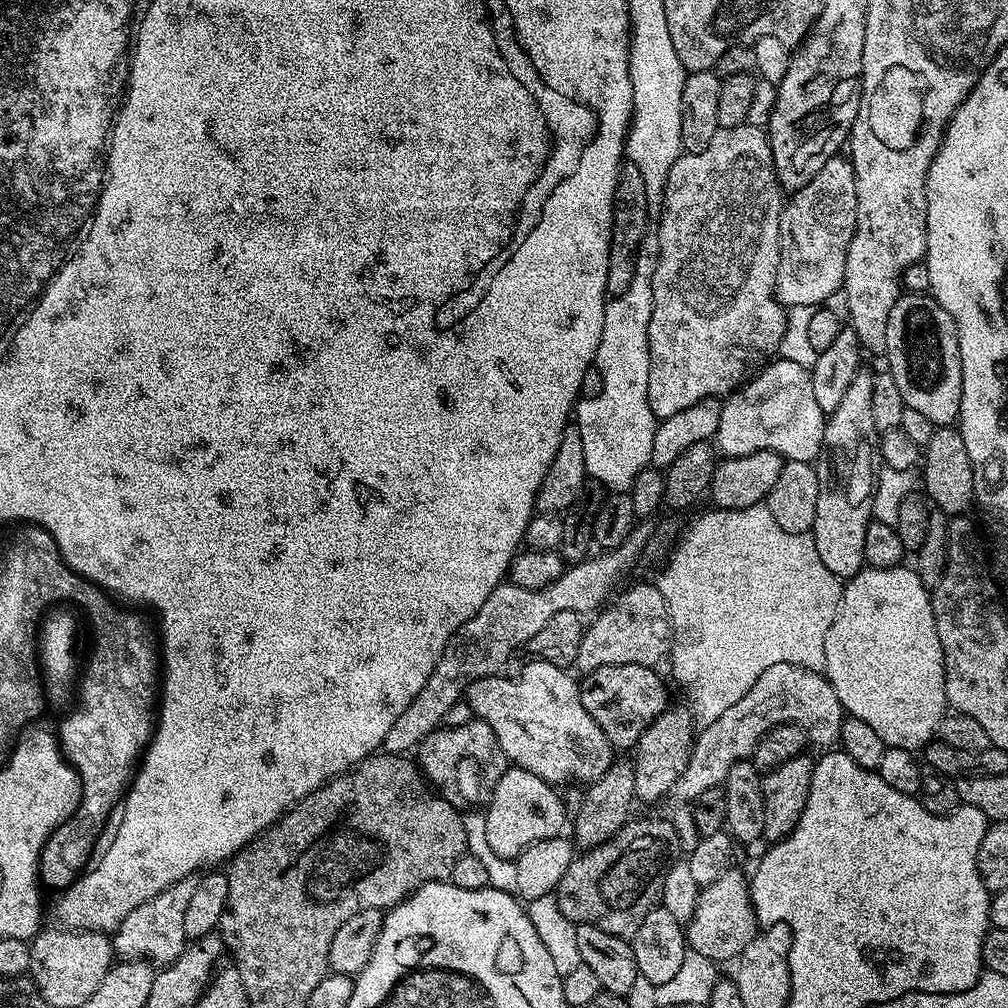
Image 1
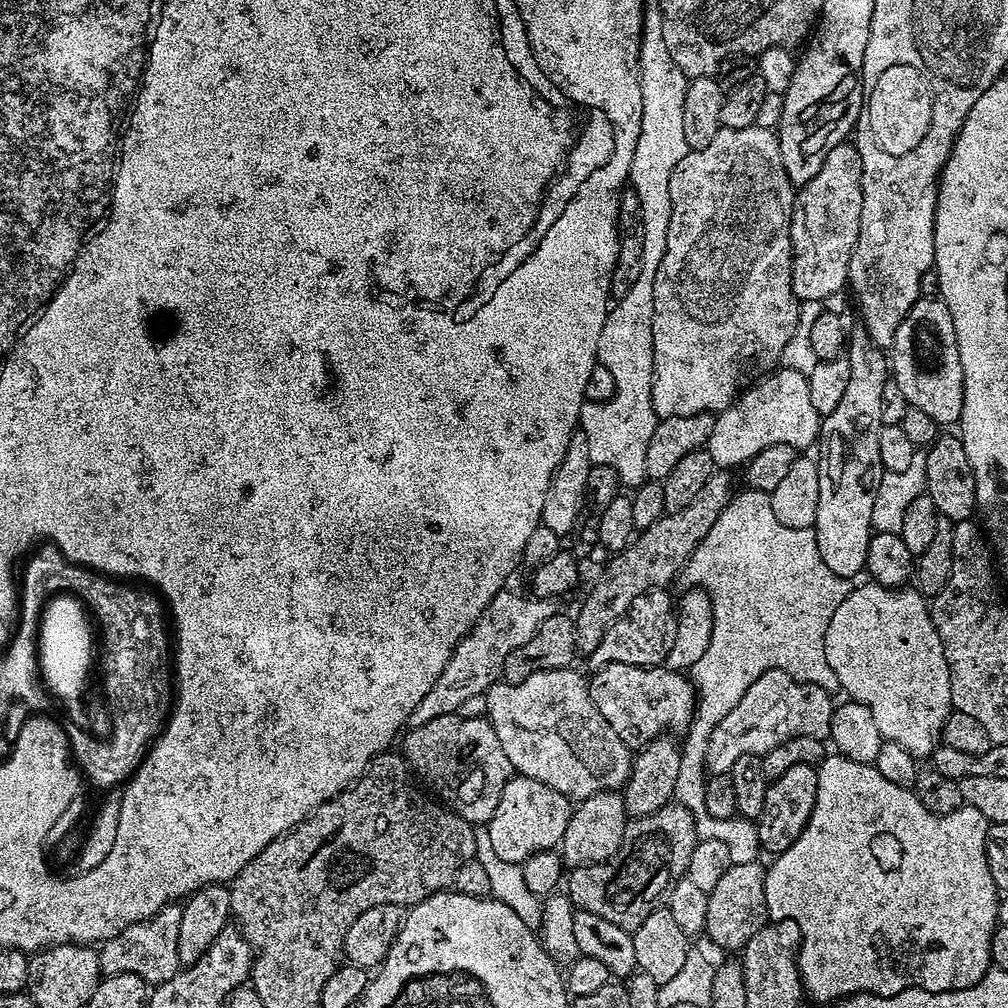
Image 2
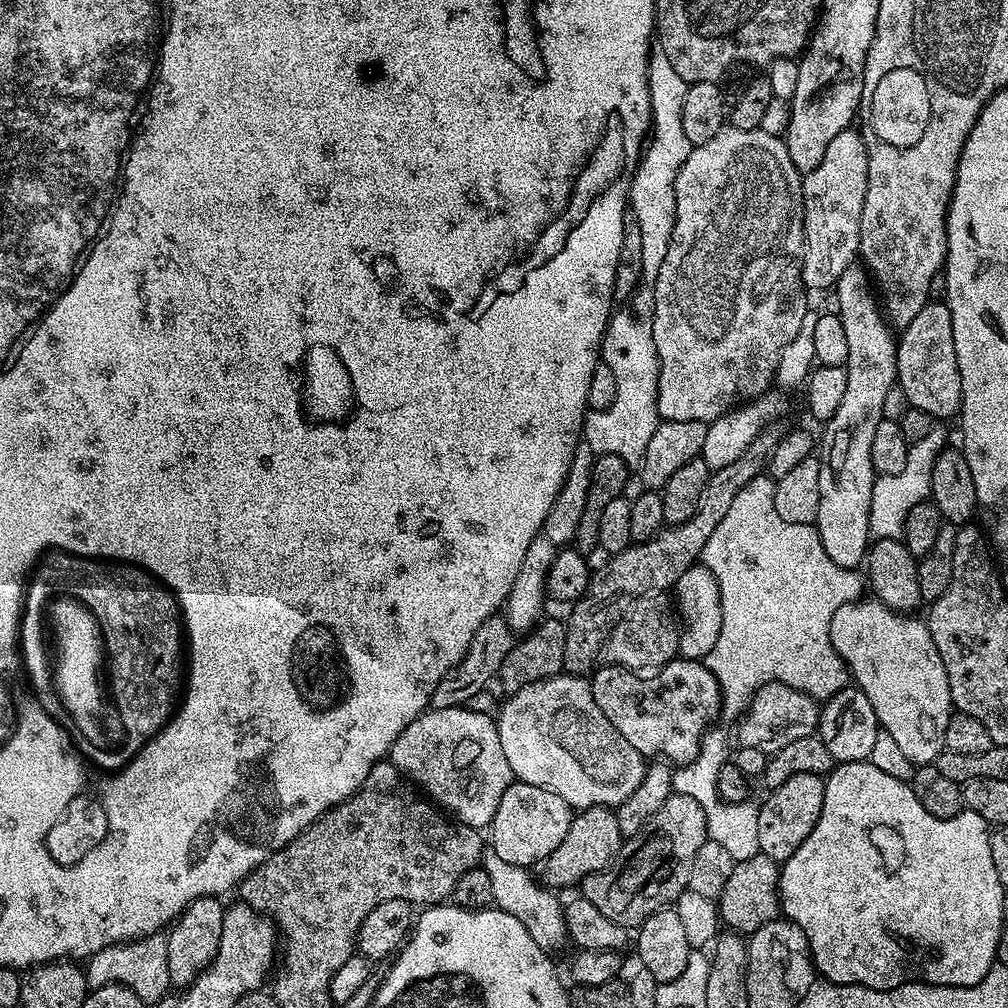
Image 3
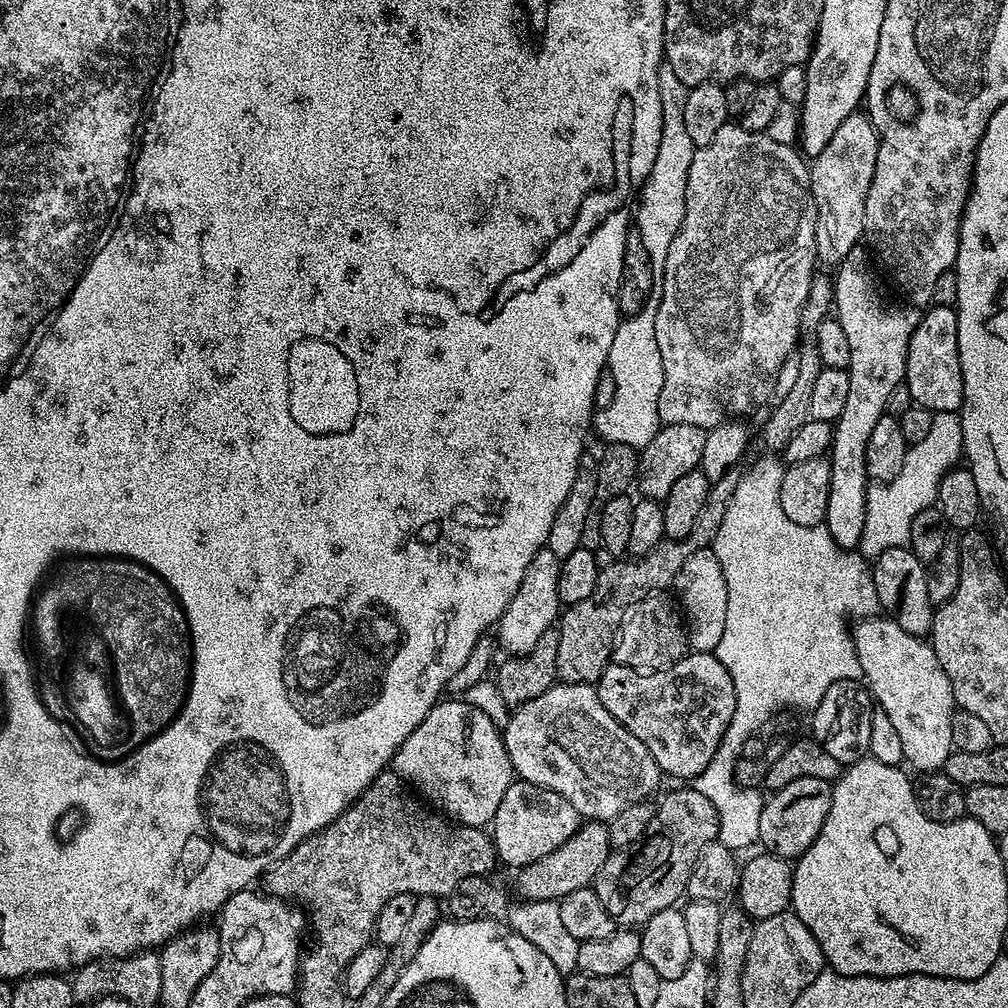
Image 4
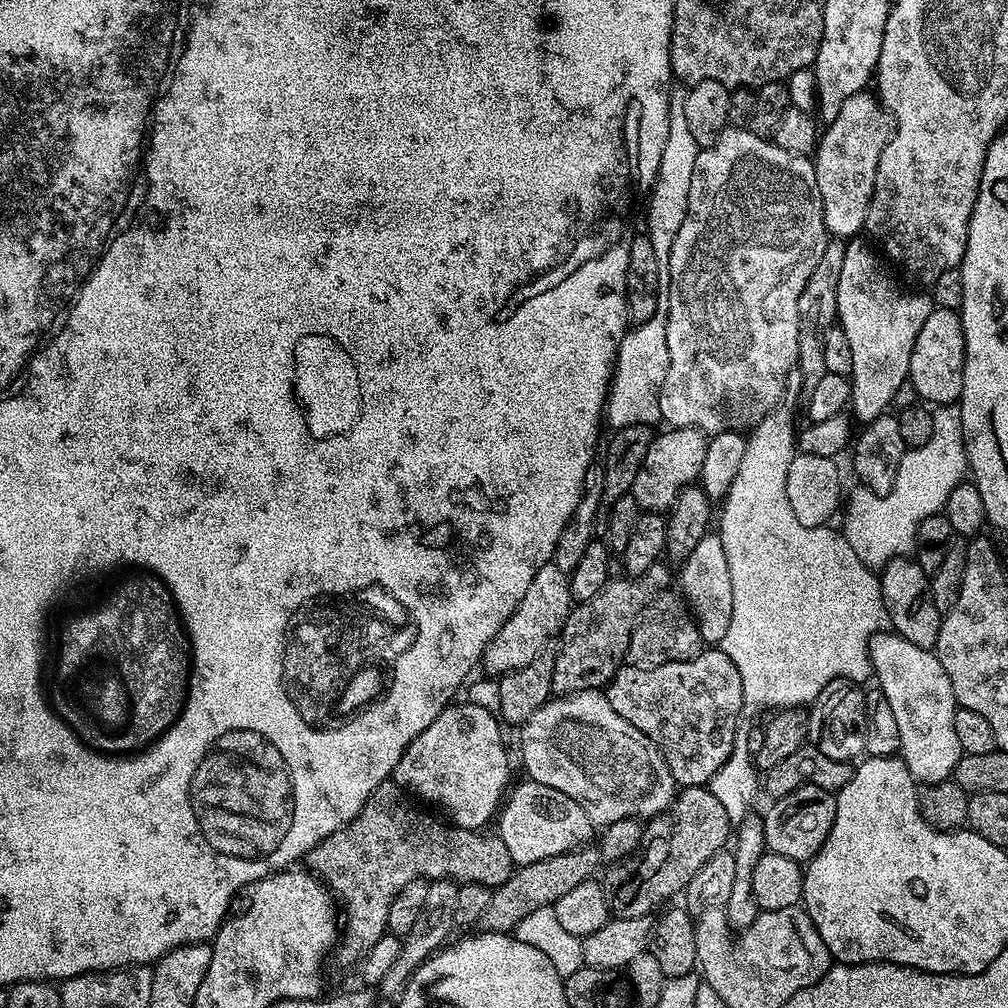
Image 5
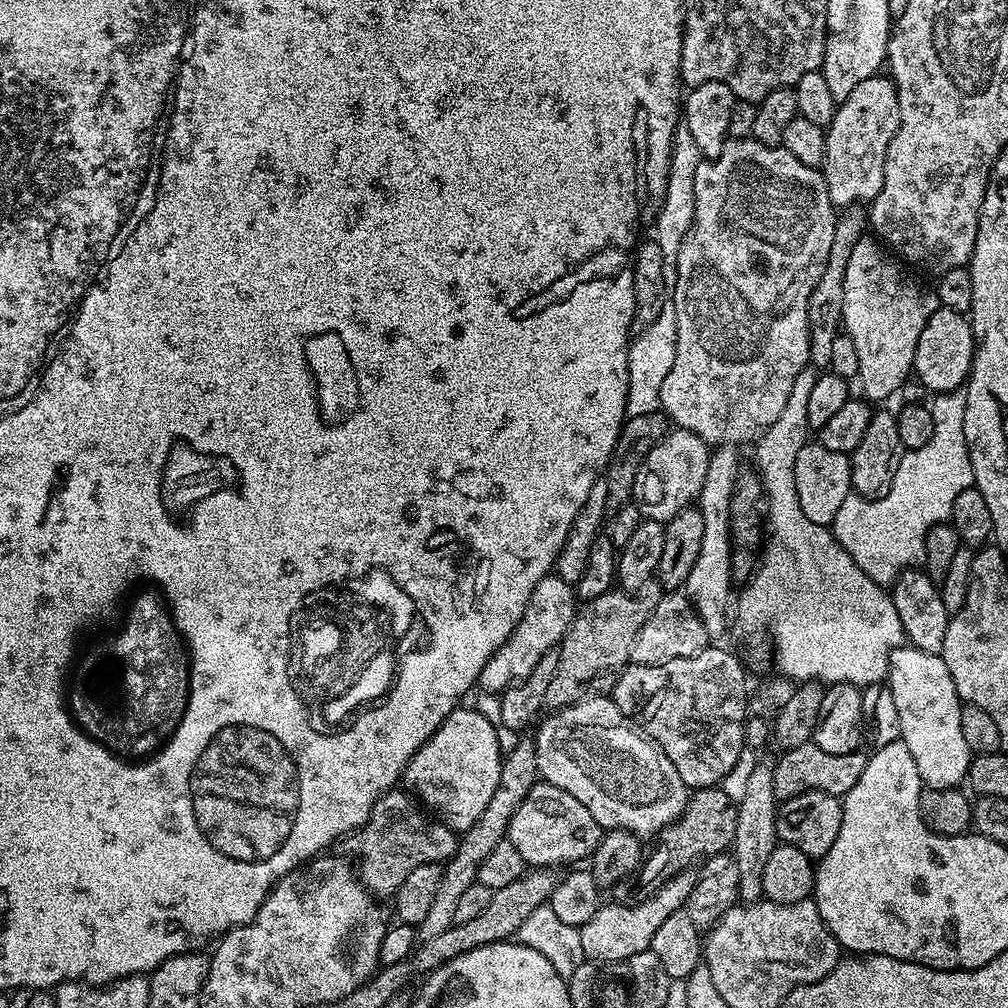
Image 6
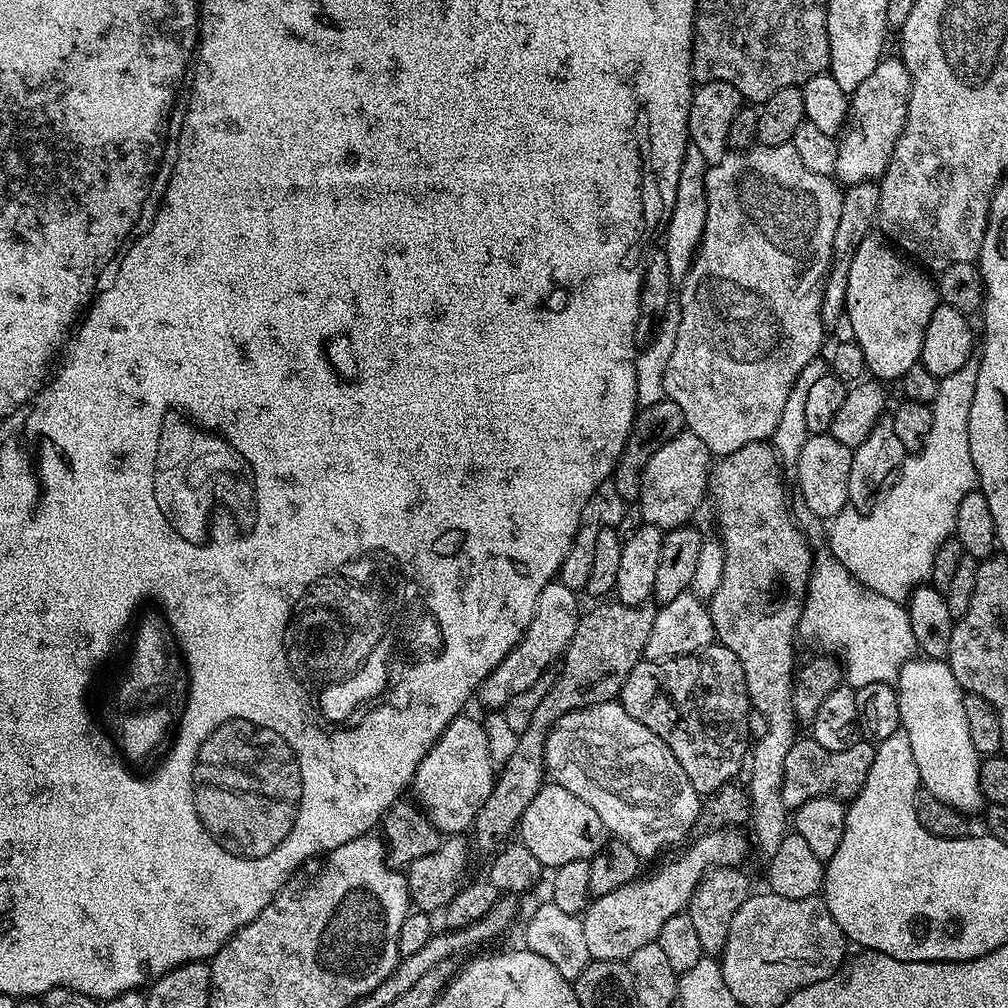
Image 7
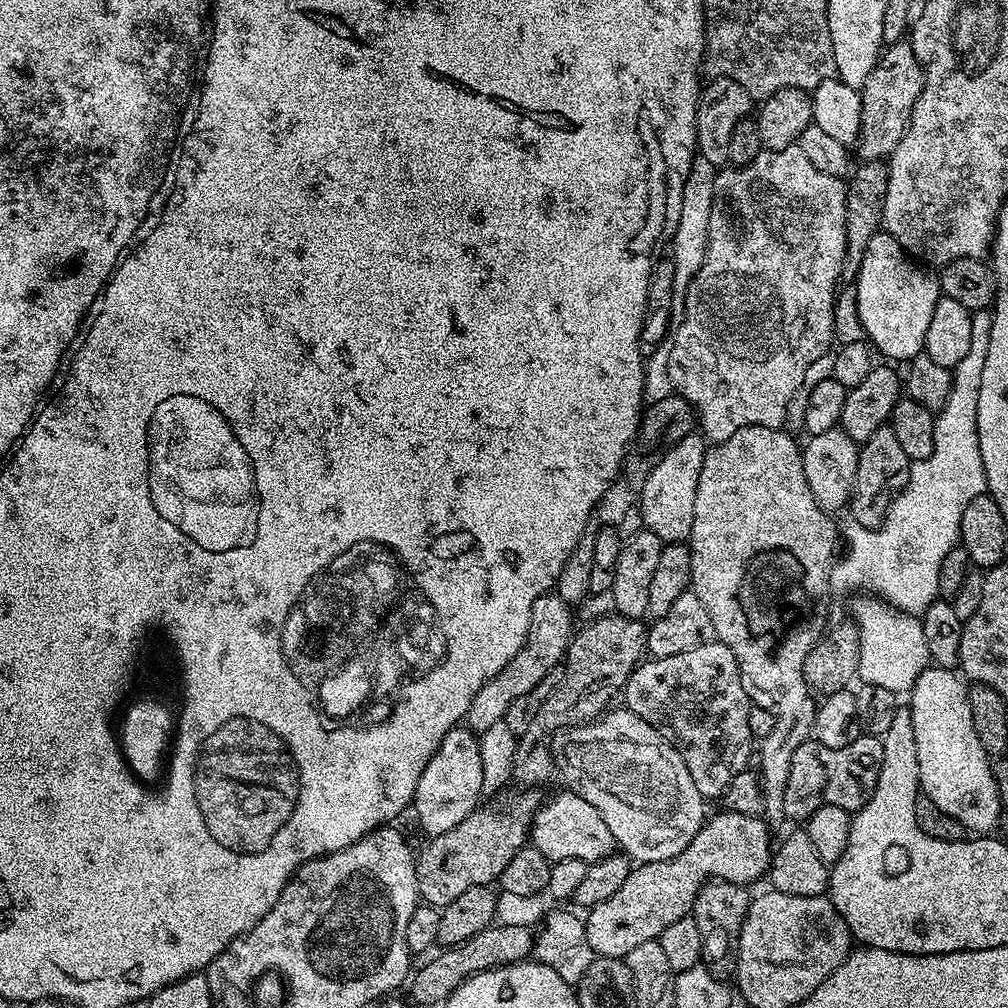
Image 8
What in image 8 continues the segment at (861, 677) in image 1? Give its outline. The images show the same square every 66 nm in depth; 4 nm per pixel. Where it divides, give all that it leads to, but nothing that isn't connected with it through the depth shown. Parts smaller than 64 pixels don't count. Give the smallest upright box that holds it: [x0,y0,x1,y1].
[911,666,1002,833]

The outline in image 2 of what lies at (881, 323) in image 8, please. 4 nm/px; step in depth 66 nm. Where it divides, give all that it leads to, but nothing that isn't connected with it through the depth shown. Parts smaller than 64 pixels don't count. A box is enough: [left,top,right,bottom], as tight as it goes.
[814,327,890,578]

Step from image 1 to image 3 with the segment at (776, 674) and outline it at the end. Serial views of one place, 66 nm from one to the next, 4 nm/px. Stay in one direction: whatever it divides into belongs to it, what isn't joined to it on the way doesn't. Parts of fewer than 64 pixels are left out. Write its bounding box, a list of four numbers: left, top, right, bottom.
[738,682,821,754]

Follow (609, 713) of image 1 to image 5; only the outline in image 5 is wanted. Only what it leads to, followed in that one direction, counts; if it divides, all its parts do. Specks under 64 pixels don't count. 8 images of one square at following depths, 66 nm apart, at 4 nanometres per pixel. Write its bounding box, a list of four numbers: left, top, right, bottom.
[606,650,744,788]

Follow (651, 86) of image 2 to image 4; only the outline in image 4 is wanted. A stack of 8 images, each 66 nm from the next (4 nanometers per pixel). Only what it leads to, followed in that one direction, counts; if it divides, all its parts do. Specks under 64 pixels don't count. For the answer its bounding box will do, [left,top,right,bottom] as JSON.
[594,63,697,450]

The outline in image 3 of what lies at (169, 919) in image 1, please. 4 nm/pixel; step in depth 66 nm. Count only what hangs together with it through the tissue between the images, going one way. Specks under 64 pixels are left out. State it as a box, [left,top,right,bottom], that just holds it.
[84,931,173,1005]

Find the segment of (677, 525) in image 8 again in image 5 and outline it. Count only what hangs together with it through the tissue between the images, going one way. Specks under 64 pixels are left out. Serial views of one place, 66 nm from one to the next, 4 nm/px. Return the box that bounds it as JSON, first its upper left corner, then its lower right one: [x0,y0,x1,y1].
[630,428,707,513]

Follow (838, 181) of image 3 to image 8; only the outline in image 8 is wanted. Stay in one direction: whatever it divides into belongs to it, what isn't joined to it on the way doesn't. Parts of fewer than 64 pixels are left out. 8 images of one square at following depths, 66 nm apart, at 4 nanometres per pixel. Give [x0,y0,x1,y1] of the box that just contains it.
[858,43,924,161]

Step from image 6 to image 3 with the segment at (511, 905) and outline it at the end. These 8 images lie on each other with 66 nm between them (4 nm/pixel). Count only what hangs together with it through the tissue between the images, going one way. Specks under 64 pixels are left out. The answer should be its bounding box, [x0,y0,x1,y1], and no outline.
[542,804,625,890]

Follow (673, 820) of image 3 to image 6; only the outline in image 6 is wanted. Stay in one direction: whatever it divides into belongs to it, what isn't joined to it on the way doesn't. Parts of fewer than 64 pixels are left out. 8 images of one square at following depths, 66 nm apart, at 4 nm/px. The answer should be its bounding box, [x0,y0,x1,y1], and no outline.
[614,787,736,904]

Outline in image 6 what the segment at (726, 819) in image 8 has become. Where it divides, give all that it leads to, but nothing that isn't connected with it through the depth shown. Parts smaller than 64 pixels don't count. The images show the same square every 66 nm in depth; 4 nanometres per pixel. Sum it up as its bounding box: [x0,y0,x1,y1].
[579,871,698,965]

